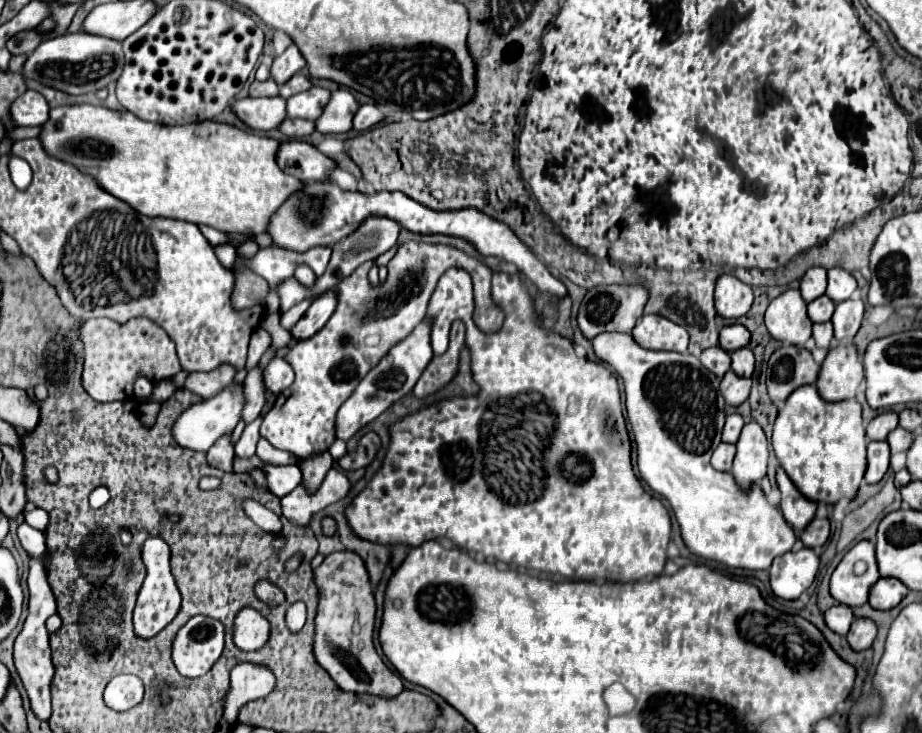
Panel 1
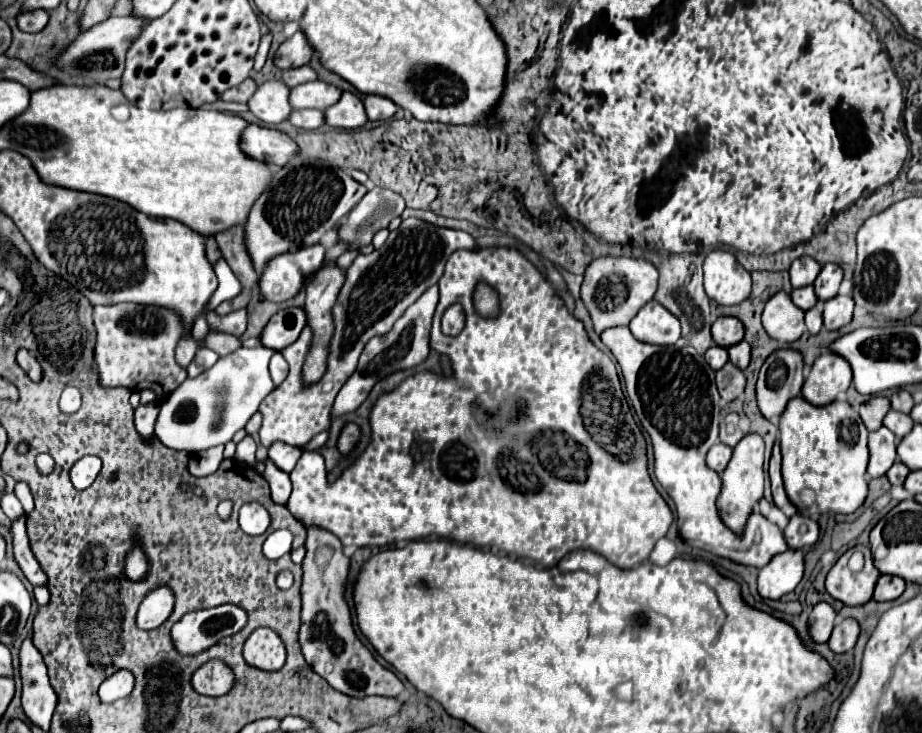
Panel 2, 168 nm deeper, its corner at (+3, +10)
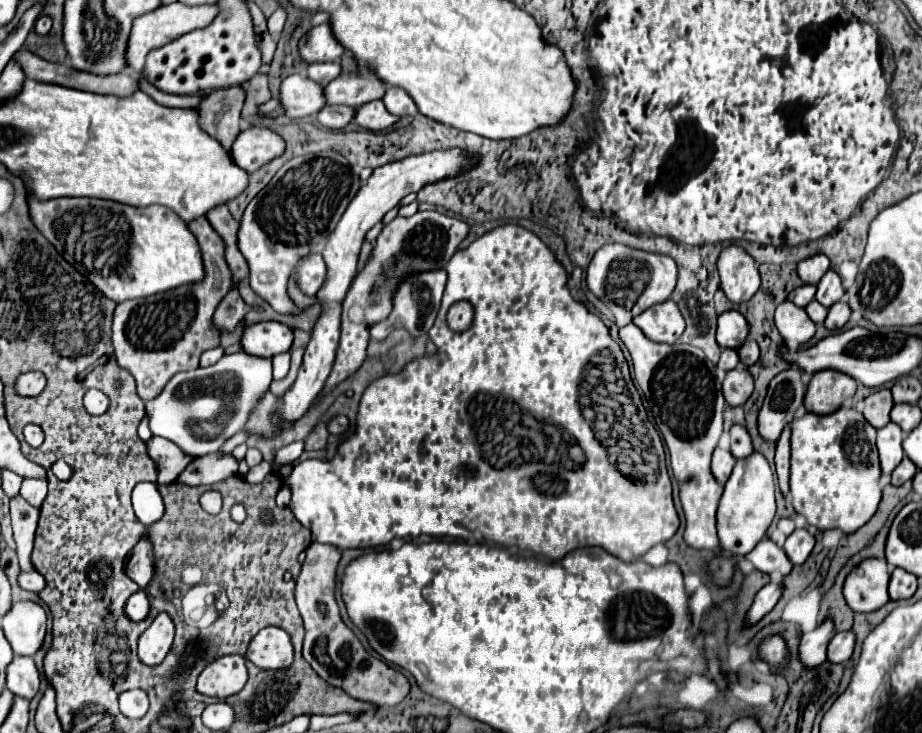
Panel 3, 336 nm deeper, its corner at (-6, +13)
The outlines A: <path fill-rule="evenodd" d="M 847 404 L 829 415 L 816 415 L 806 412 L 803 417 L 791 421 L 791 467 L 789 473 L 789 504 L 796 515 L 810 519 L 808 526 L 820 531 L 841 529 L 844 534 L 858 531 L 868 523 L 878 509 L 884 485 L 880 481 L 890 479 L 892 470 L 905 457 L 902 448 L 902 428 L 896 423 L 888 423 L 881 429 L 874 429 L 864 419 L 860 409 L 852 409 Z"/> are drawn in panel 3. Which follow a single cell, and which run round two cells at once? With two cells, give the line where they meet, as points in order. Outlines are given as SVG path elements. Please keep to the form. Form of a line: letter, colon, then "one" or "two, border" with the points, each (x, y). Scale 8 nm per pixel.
A: two, border (877, 430), (875, 444), (882, 479)

